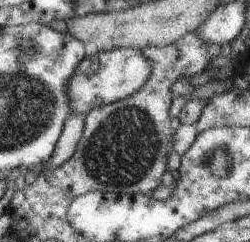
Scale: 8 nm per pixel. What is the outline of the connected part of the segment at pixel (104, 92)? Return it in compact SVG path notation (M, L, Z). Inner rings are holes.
M115 48L99 51L95 55L83 58L75 68L71 82L67 84L67 96L71 102L71 113L86 116L95 108L106 106L136 94L145 84L153 66L143 56L141 50L133 48Z

